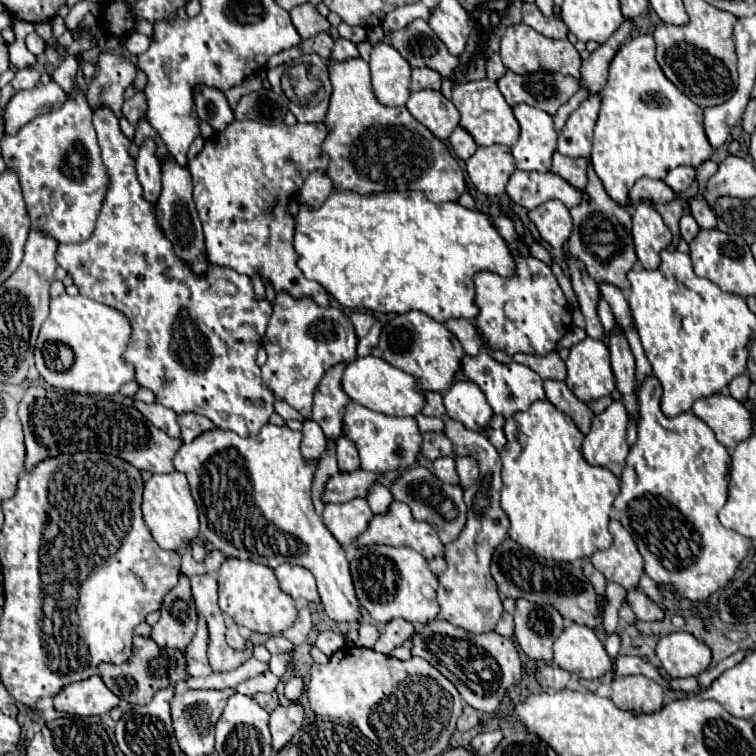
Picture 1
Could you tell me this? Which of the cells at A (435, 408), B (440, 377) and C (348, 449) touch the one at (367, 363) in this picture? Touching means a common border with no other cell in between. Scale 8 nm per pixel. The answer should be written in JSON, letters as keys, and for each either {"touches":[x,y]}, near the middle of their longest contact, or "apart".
{"A":{"touches":[423,402]},"B":{"touches":[405,372]},"C":"apart"}

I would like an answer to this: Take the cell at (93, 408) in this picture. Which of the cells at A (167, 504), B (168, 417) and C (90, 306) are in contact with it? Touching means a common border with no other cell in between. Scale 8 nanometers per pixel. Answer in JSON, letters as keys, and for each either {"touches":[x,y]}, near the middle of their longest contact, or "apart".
{"A":{"touches":[164,473]},"B":{"touches":[152,422]},"C":{"touches":[54,389]}}

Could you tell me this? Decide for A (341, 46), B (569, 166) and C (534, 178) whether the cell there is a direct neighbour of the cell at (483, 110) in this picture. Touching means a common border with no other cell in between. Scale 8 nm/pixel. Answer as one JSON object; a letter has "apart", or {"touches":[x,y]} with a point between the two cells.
{"A":"apart","B":"apart","C":"apart"}

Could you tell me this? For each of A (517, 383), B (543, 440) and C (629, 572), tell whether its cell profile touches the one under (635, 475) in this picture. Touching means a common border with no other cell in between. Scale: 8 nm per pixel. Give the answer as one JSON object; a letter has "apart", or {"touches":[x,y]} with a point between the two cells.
{"A":"apart","B":{"touches":[617,494]},"C":{"touches":[634,541]}}

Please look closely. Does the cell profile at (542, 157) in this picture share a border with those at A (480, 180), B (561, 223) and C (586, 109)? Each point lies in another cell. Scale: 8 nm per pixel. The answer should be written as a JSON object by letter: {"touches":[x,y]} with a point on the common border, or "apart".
{"A":{"touches":[513,158]},"B":"apart","C":{"touches":[556,141]}}

